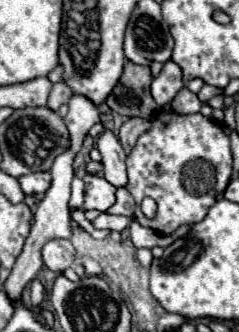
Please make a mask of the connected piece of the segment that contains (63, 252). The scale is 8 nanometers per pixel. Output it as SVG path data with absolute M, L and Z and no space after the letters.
M50 240L44 248L42 248L42 260L46 264L48 270L62 274L66 268L70 268L76 260L76 252L70 240Z

